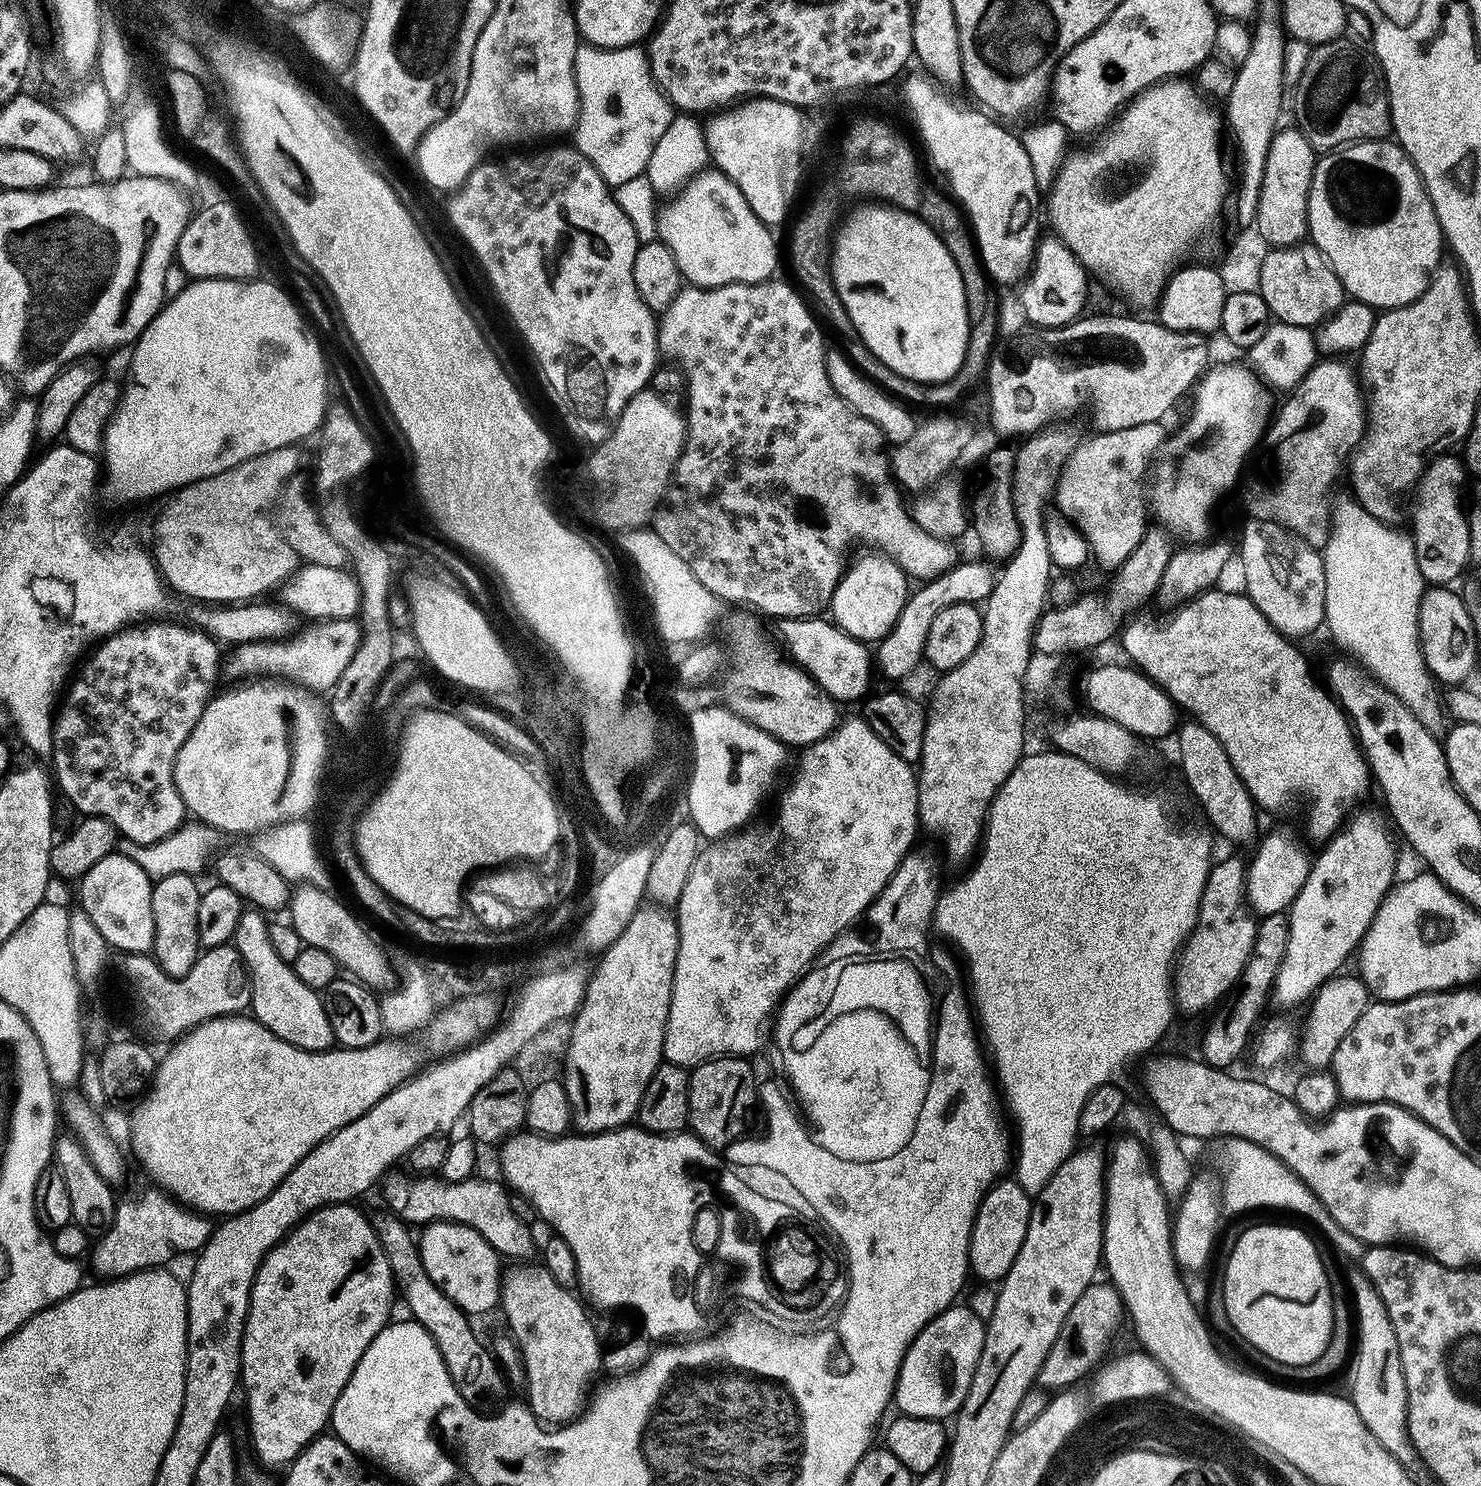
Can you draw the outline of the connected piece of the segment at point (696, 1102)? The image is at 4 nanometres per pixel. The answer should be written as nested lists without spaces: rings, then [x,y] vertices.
[[[717,1056],[691,1069],[688,1077],[688,1128],[706,1147],[725,1150],[747,1133],[748,1119],[758,1108],[756,1072],[747,1059]]]

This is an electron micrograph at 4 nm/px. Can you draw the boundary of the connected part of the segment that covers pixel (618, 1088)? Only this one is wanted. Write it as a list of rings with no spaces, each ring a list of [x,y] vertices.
[[[644,906],[640,911],[630,918],[626,930],[608,948],[603,949],[600,965],[589,975],[588,985],[585,988],[584,1000],[580,1004],[571,1021],[571,1032],[566,1047],[563,1049],[564,1056],[564,1076],[562,1083],[566,1090],[566,1098],[570,1100],[570,1110],[572,1111],[572,1128],[580,1134],[591,1134],[594,1132],[613,1132],[616,1128],[631,1125],[637,1119],[642,1094],[646,1094],[646,1085],[650,1078],[654,1078],[654,1070],[664,1060],[664,1035],[668,1025],[668,1015],[670,1014],[670,1002],[672,1001],[672,983],[674,982],[674,970],[676,969],[676,951],[680,948],[680,931],[676,929],[676,921],[663,907]]]

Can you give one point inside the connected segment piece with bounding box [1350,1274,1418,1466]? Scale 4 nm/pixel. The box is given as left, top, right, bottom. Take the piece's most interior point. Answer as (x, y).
(1379, 1392)

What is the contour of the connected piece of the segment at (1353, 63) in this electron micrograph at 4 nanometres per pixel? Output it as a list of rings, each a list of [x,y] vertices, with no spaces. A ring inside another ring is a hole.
[[[1351,39],[1315,45],[1296,94],[1295,127],[1317,150],[1339,150],[1360,140],[1383,140],[1392,132],[1388,83],[1382,66],[1367,47]]]

